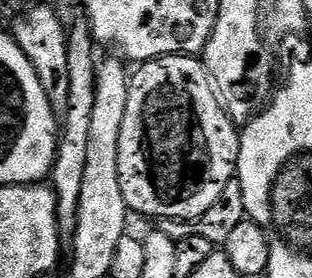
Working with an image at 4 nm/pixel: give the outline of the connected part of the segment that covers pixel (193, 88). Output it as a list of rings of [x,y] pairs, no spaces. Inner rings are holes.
[[[160,56],[157,60],[146,60],[140,65],[138,72],[132,73],[127,94],[127,114],[123,114],[123,130],[119,130],[119,186],[123,186],[123,198],[130,213],[141,216],[162,216],[165,220],[189,220],[196,222],[215,202],[219,202],[219,194],[223,194],[223,186],[235,178],[237,159],[241,149],[239,128],[230,118],[221,103],[213,81],[204,63],[197,56]]]

